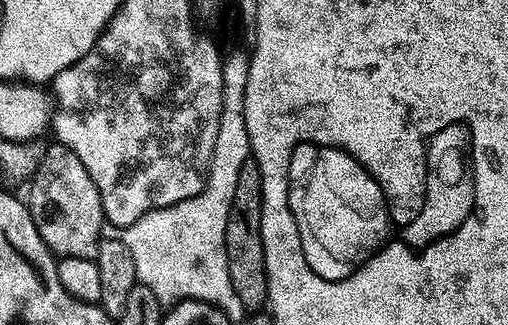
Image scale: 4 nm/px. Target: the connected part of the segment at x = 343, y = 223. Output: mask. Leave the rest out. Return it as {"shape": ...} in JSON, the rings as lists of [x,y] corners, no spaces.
{"shape":[[[329,143],[298,144],[290,159],[290,185],[288,186],[288,202],[292,214],[301,217],[296,222],[296,230],[300,230],[300,238],[305,245],[308,266],[316,270],[334,268],[333,279],[346,280],[353,272],[358,271],[369,256],[370,248],[370,220],[385,221],[388,216],[386,195],[380,186],[370,176],[370,171],[356,158],[343,152],[341,147],[331,146]]]}

